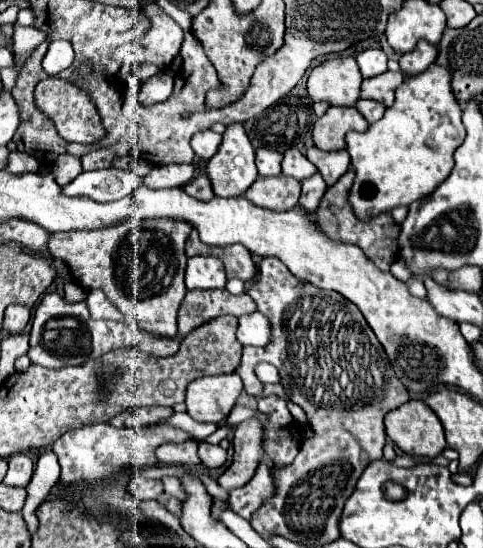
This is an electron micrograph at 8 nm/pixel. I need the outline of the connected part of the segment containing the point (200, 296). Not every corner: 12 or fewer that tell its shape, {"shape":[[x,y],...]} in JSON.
{"shape":[[186,292],[178,312],[184,336],[216,316],[256,310],[246,292]]}

